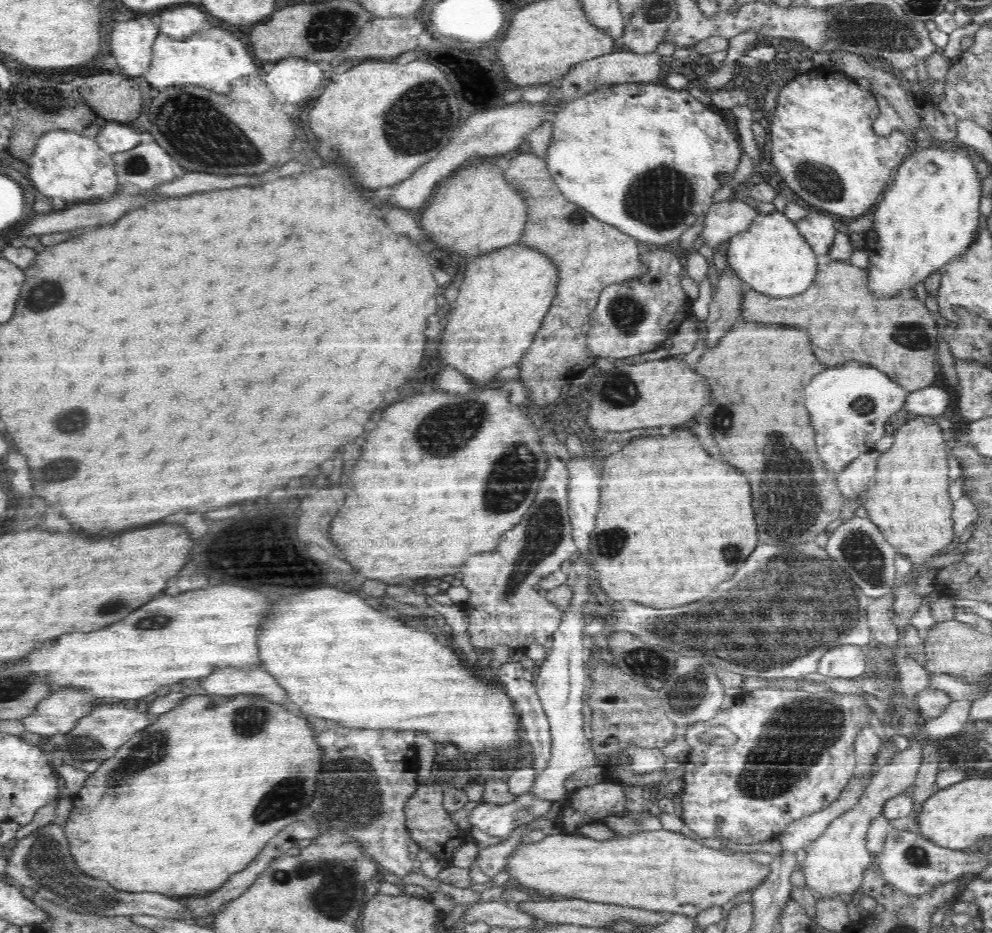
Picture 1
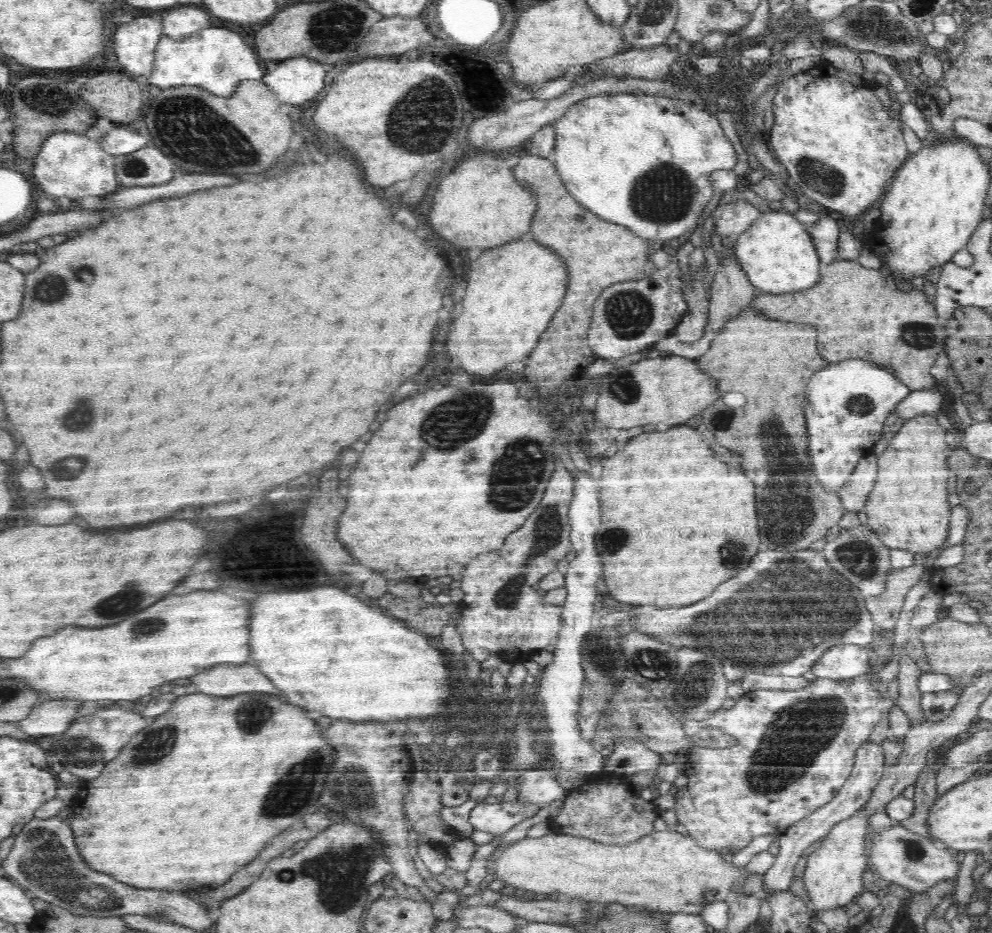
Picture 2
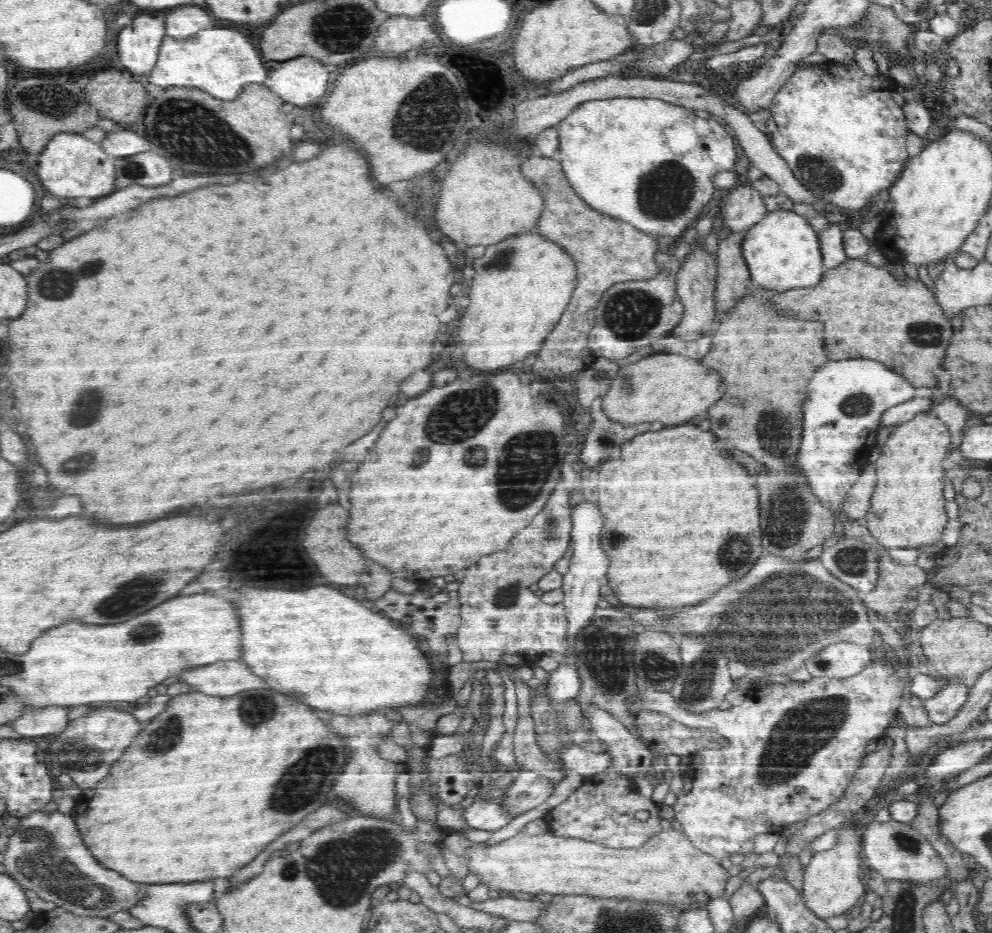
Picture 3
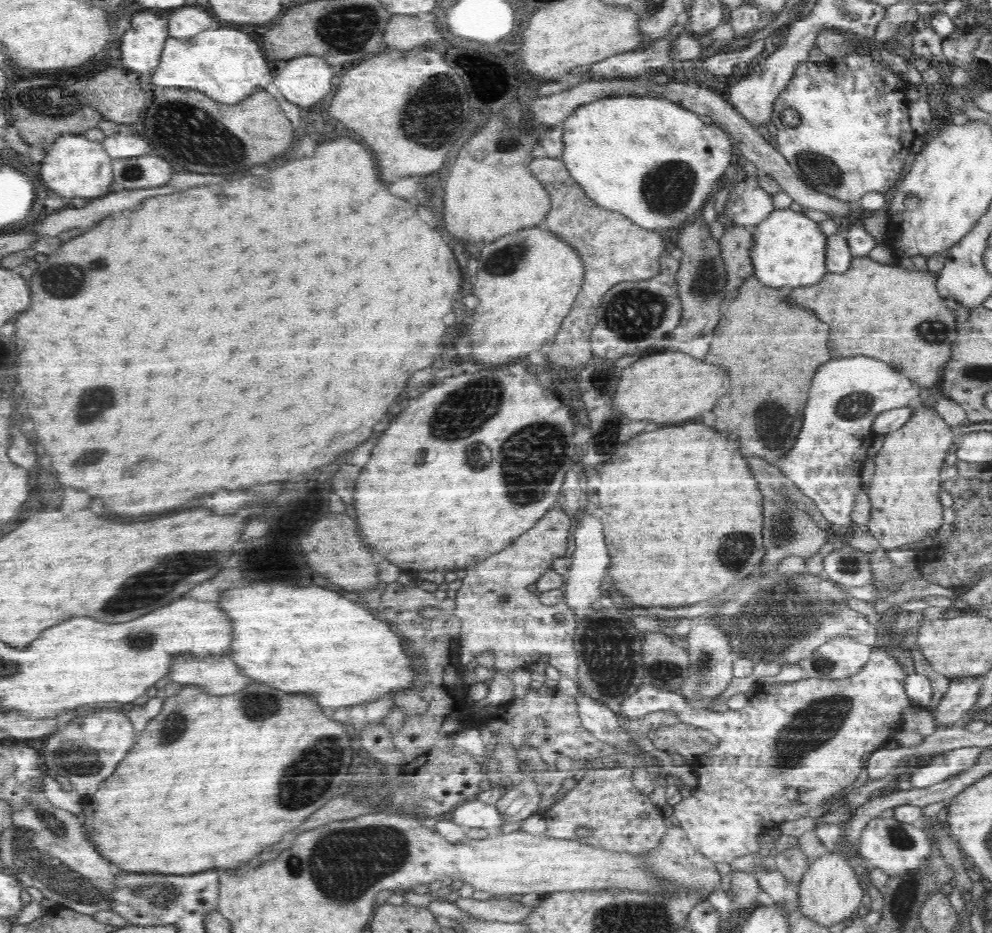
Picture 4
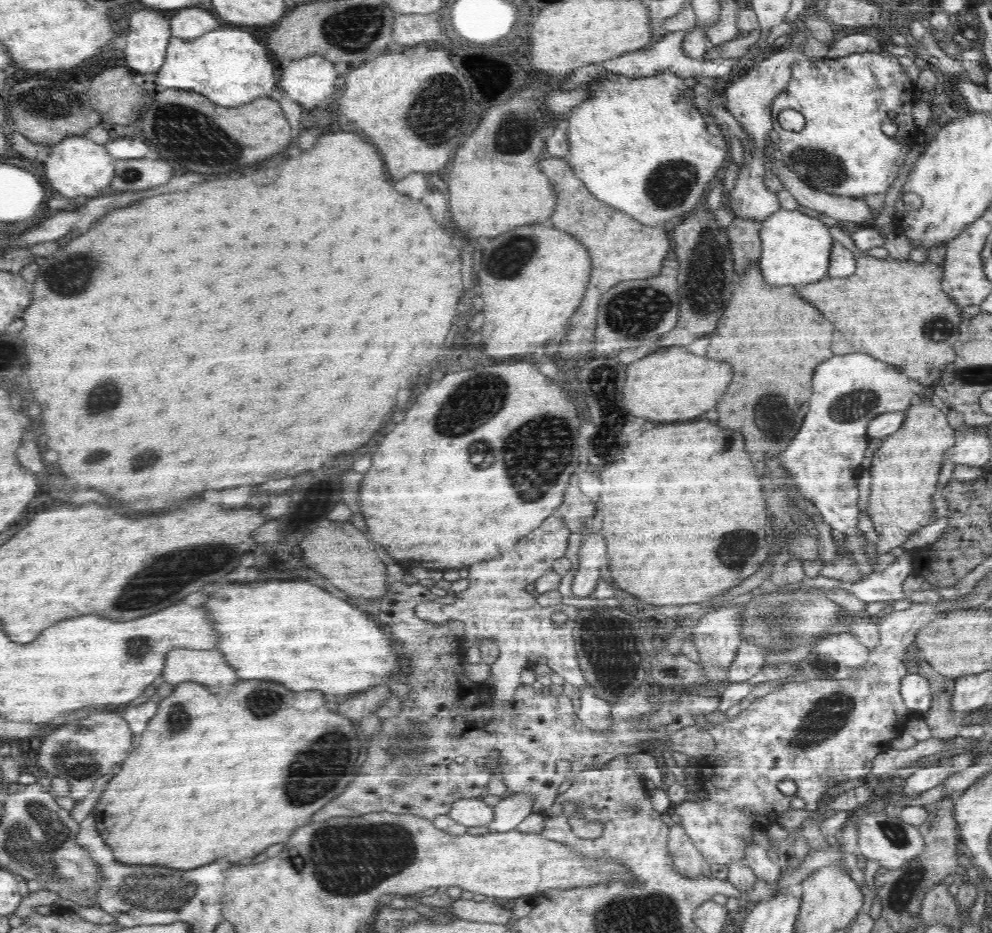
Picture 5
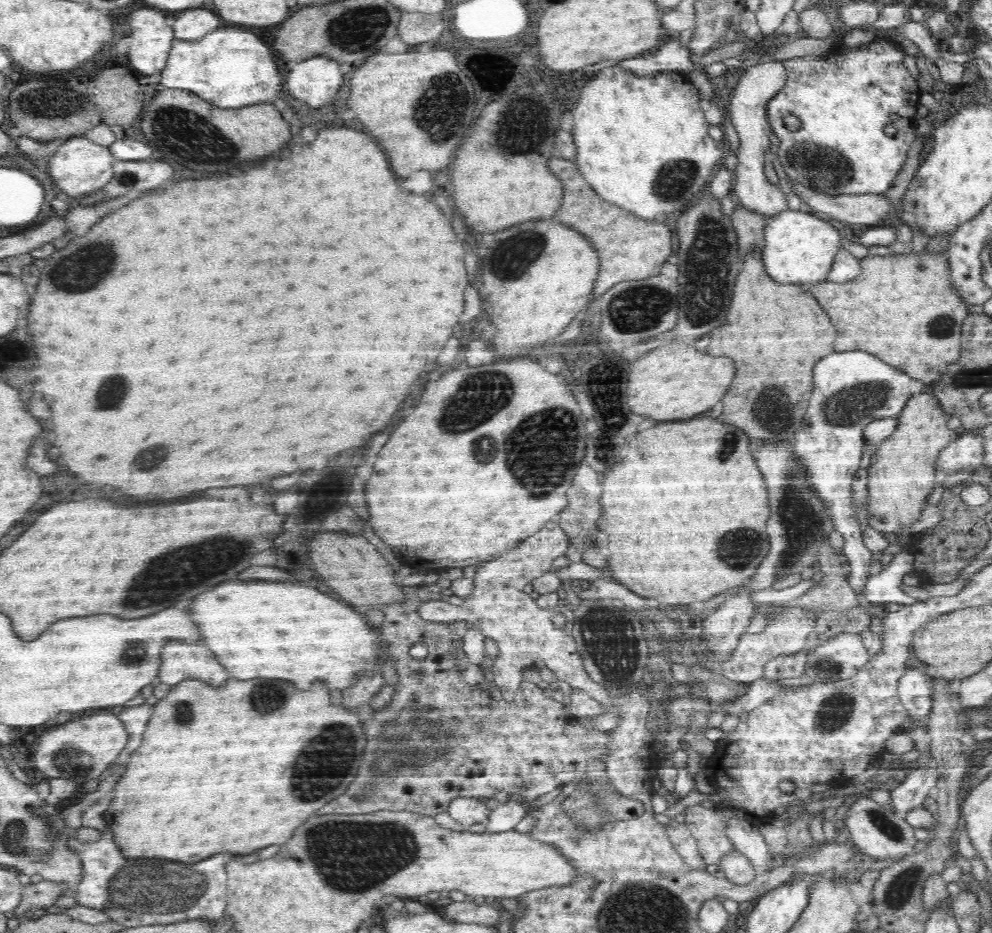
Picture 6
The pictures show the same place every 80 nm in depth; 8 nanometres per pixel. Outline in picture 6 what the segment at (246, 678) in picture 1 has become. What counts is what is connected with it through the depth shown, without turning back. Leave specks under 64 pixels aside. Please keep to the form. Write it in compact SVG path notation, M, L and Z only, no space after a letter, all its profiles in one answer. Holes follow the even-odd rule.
M167 640L160 653L162 658L158 674L161 682L173 687L175 684L189 678L196 678L208 684L219 687L224 680L230 678L230 674L216 662L216 656L204 646L204 644L190 644L186 641Z

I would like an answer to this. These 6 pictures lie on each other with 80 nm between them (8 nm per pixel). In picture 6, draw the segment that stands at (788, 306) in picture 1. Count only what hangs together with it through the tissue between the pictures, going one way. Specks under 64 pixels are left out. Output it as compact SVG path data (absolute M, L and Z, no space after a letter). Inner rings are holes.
M926 248L923 253L867 256L860 260L860 267L864 272L858 276L858 280L850 280L850 284L834 284L824 280L814 283L814 286L806 286L810 295L816 298L824 311L828 312L832 324L840 334L834 344L836 352L846 352L846 350L870 352L880 360L886 360L886 364L906 372L910 378L936 386L944 373L944 366L960 358L961 327L969 314L969 304L958 295L958 291L950 283L951 271L947 253L934 253ZM934 350L944 352L942 358L928 358L928 352Z

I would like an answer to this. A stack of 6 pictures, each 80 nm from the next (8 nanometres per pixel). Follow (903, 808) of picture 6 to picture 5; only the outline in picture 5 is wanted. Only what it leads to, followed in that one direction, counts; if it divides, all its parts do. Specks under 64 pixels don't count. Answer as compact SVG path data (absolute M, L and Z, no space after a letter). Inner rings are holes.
M974 750L954 755L951 758L943 758L924 767L920 766L916 772L906 779L901 796L907 796L907 798L918 796L918 794L938 786L950 775L968 768L972 765L972 753L974 753Z

